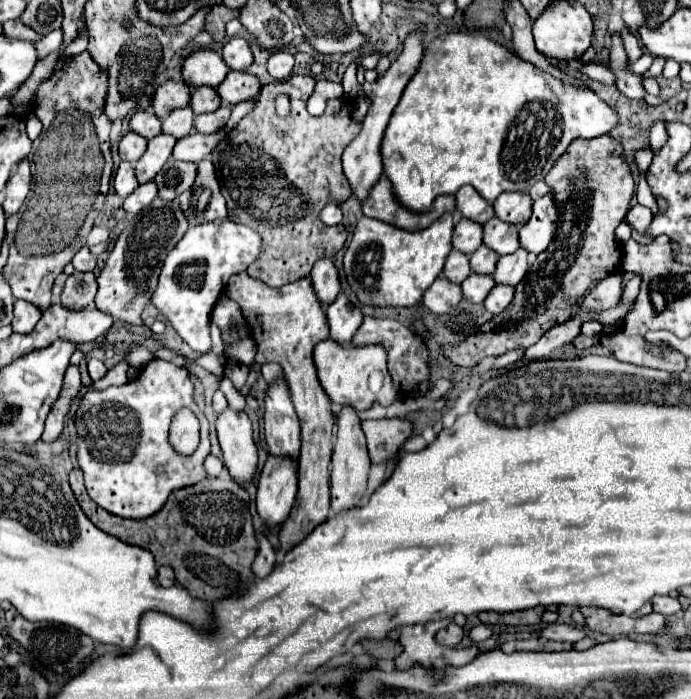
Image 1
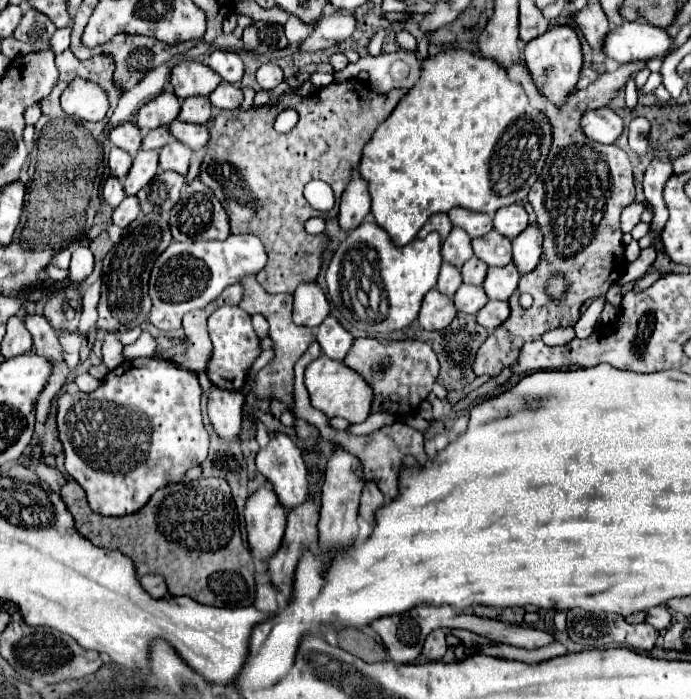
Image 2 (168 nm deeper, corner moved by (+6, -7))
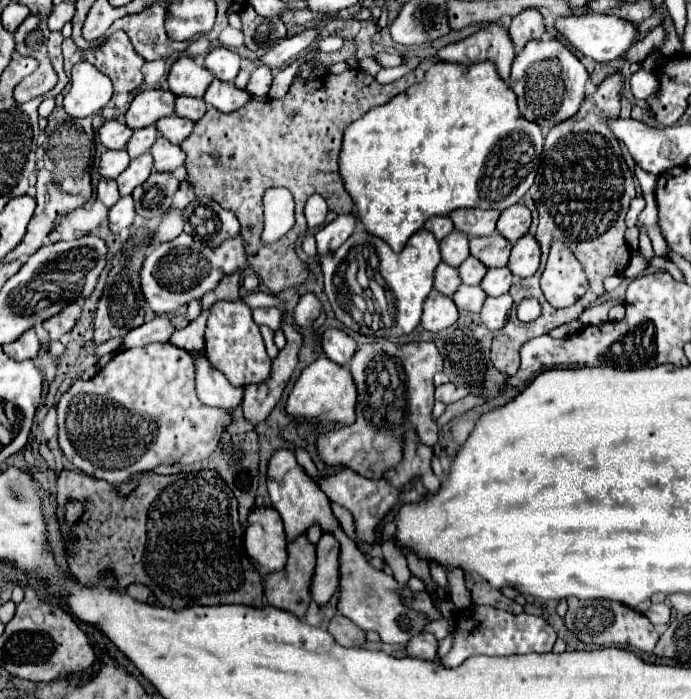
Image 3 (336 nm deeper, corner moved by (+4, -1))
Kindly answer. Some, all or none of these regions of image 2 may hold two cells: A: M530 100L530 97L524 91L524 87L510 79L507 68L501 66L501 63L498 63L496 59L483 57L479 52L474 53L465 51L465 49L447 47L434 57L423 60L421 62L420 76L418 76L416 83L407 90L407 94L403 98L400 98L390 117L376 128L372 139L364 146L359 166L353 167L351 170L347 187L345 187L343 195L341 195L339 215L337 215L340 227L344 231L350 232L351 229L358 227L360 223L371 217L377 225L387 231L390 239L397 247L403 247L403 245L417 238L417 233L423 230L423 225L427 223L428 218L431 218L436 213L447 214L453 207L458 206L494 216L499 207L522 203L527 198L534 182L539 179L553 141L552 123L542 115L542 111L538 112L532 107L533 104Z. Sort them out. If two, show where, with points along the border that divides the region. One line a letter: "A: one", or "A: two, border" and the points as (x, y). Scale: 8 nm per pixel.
A: two, border (359, 166), (359, 172), (368, 184), (370, 216)

